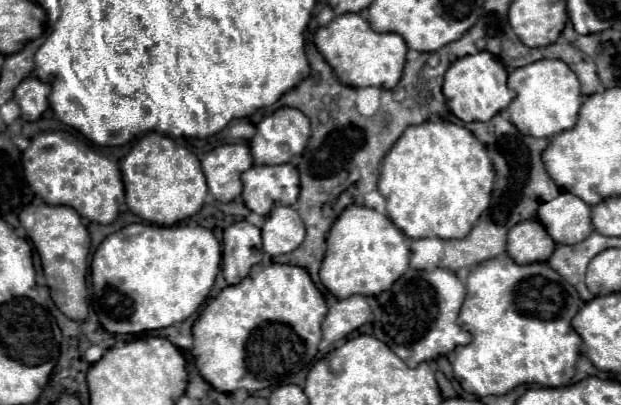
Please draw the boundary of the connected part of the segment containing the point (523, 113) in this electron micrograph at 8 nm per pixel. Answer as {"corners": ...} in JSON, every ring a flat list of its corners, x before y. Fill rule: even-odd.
{"corners":[[539,60,517,68,509,74,509,88,517,94,507,108,509,120,521,134,535,138,553,138,555,134,571,130,571,126,575,126,581,108,581,88,579,80,565,62]]}

